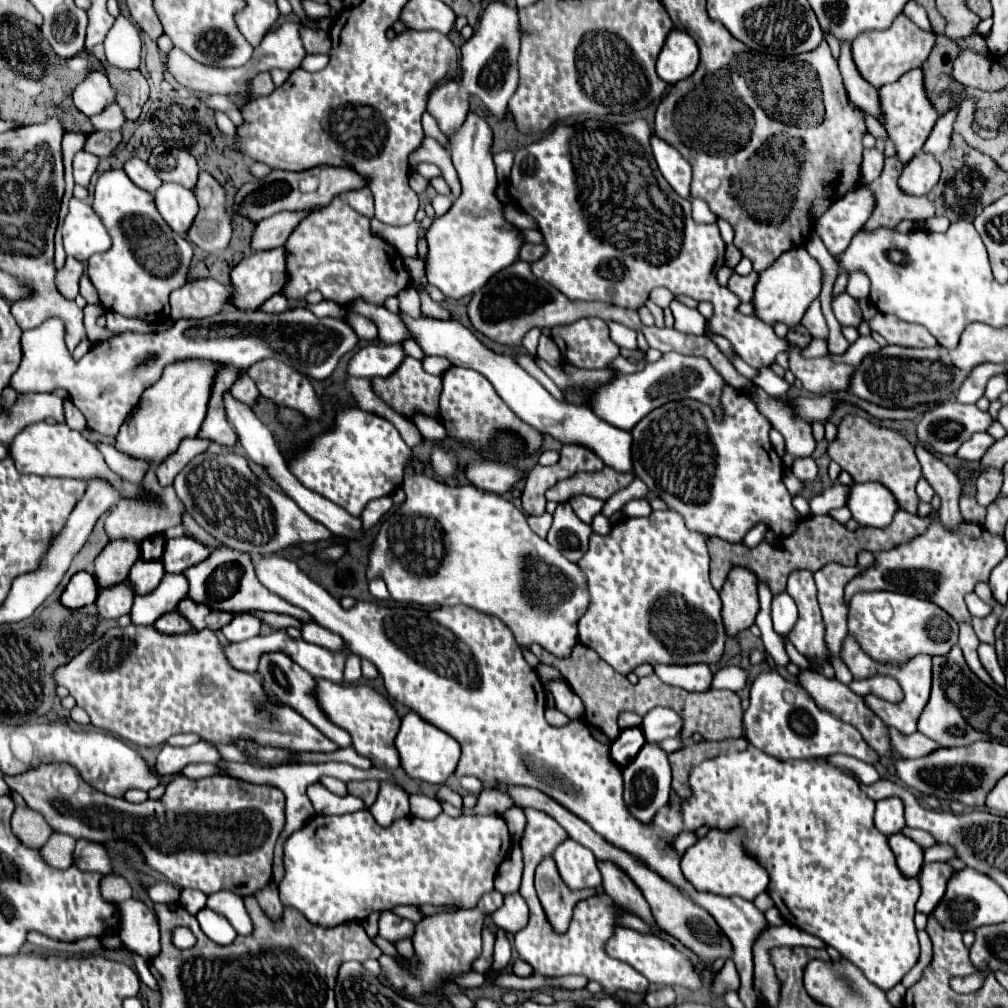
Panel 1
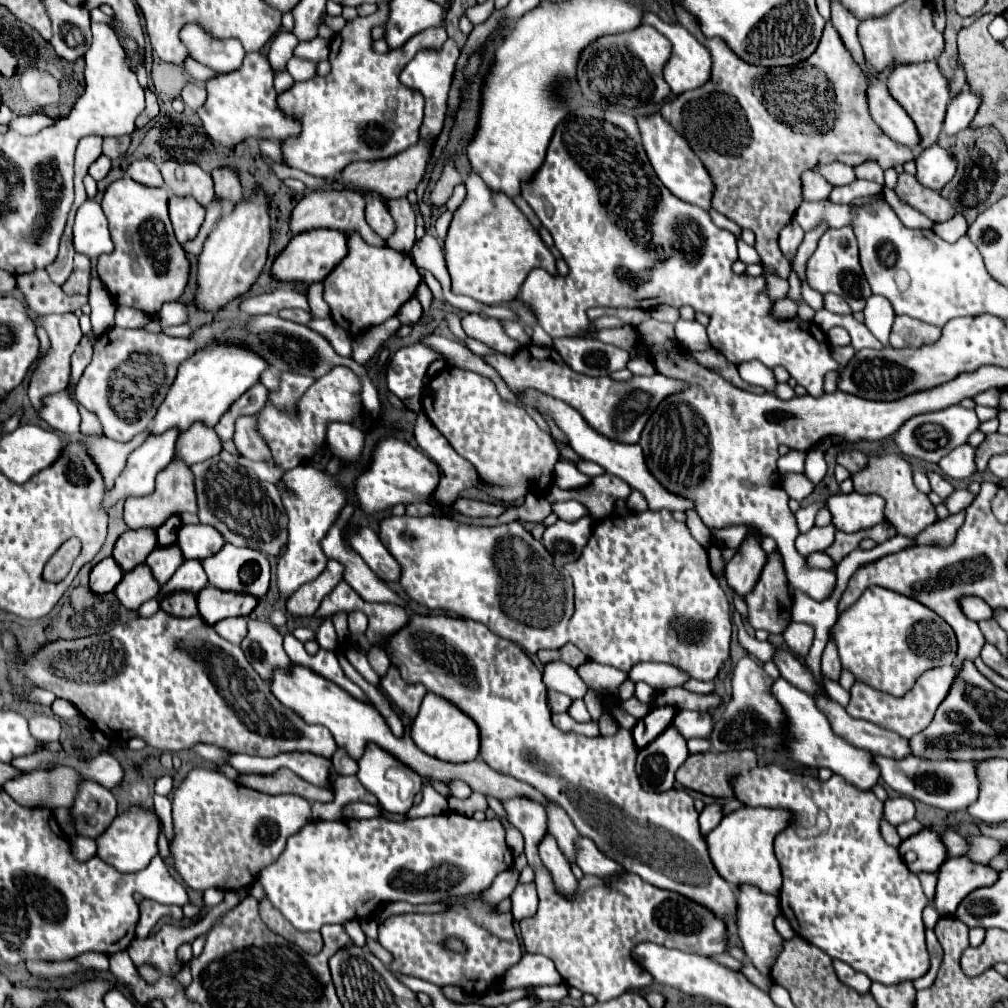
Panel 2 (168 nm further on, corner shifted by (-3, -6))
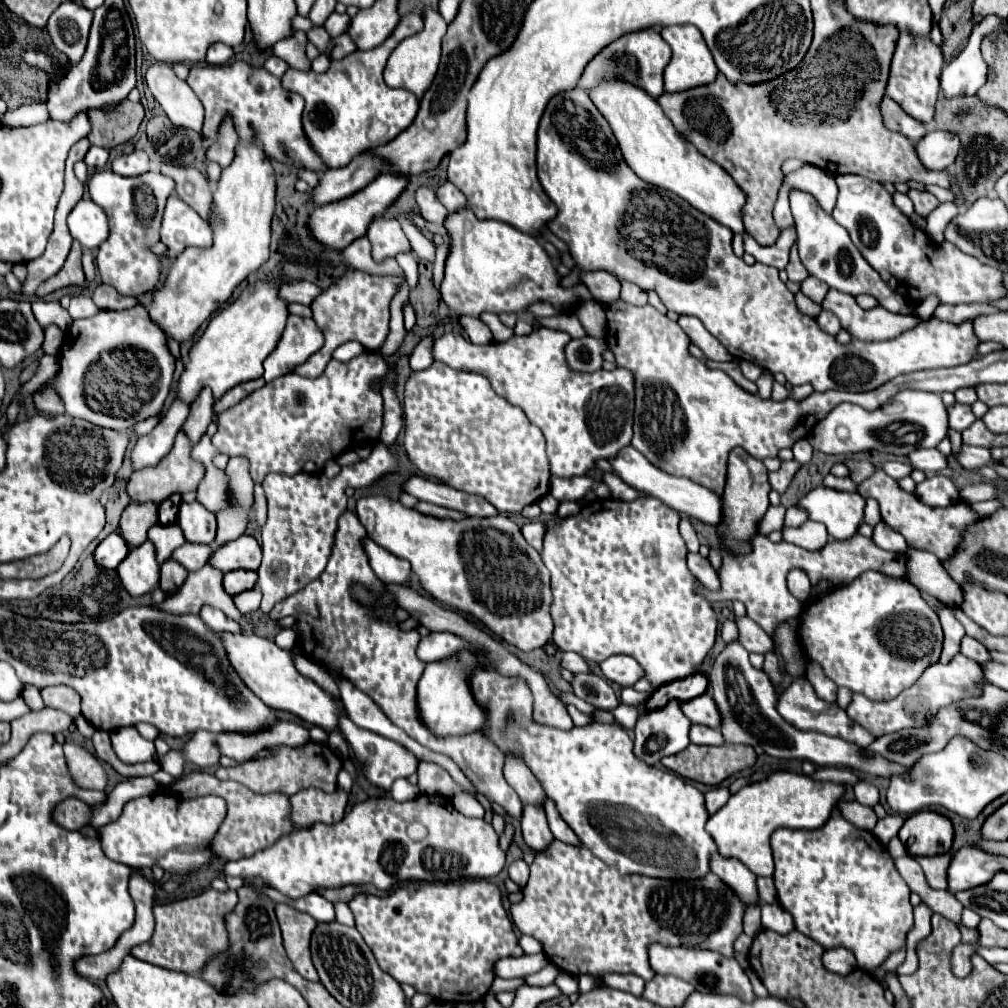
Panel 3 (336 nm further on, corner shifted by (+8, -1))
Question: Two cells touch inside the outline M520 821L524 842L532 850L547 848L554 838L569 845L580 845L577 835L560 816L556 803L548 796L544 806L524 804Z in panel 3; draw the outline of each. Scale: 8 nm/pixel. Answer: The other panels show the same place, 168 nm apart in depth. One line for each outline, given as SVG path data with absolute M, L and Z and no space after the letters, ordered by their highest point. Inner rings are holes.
M546 796L546 799L544 800L544 808L546 808L547 821L553 838L558 839L563 843L568 843L569 845L580 845L577 835L575 835L571 827L567 825L563 817L560 816L560 813L556 808L556 803L548 796Z
M524 804L520 817L524 842L532 850L543 850L553 842L549 829L546 808L541 804Z

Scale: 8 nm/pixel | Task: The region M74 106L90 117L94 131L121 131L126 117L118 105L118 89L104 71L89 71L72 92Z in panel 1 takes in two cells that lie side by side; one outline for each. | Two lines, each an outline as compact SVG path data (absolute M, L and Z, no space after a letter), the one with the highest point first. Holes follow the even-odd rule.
M89 71L72 92L74 106L87 117L101 114L118 103L118 89L104 71Z
M113 104L101 114L90 117L94 131L121 131L121 127L125 125L126 120L122 107L118 104Z

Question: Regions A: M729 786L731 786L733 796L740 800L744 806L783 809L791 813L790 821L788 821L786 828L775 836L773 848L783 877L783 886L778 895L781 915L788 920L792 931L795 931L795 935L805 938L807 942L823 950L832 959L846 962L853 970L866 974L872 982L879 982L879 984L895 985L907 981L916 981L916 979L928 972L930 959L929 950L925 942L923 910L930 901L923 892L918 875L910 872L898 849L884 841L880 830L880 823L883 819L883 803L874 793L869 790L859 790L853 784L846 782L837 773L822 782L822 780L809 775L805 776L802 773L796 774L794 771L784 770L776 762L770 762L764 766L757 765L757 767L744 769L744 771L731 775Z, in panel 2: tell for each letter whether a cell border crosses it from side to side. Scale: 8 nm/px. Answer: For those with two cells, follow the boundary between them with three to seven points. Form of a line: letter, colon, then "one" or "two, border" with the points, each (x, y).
A: one

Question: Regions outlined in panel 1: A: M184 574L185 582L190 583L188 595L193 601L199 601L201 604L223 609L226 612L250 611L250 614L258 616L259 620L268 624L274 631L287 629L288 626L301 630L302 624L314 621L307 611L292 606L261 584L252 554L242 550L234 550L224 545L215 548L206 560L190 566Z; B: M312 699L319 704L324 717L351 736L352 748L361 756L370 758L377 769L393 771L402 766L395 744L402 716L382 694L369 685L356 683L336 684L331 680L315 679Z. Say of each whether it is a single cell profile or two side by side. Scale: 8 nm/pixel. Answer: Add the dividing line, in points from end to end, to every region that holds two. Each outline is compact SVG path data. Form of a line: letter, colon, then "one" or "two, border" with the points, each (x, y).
A: two, border (250, 611), (260, 610), (263, 612), (287, 613), (296, 617), (302, 623)
B: one

